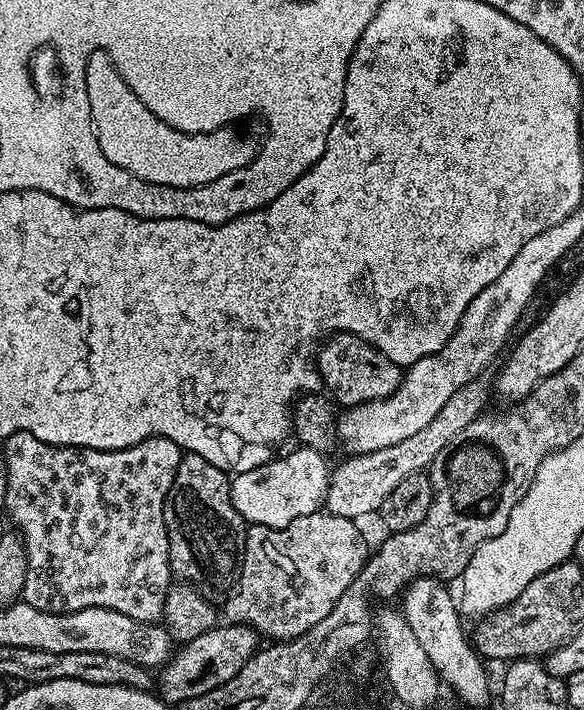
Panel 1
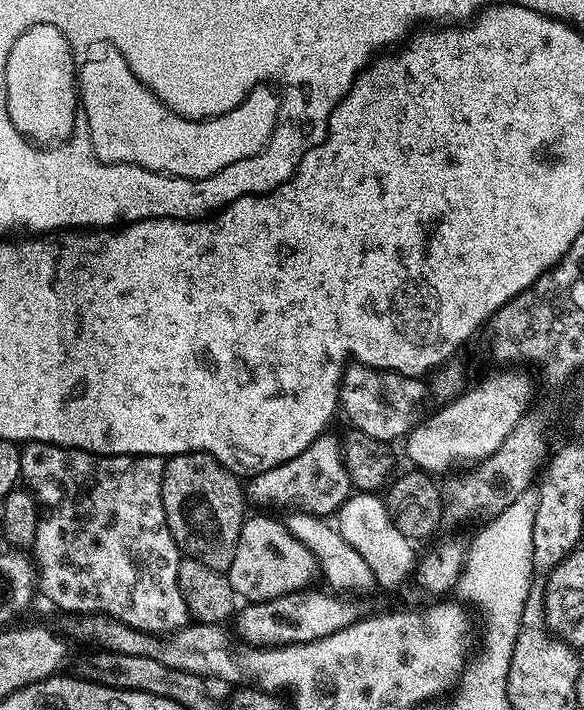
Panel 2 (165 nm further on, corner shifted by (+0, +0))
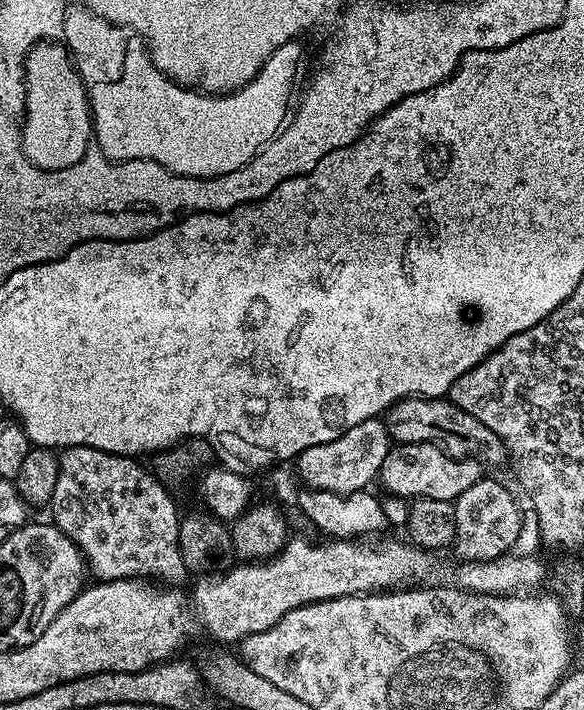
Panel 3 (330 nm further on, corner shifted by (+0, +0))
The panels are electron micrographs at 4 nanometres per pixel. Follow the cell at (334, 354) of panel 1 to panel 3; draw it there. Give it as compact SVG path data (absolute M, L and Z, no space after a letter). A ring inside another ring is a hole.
M407 396L406 399L397 400L396 403L392 404L388 411L383 413L382 419L389 437L396 444L435 444L443 448L449 456L475 460L484 466L487 466L487 464L505 463L504 444L498 438L498 434L494 434L494 430L482 426L482 422L478 422L478 418L466 414L461 408L455 408L451 400L447 398Z

